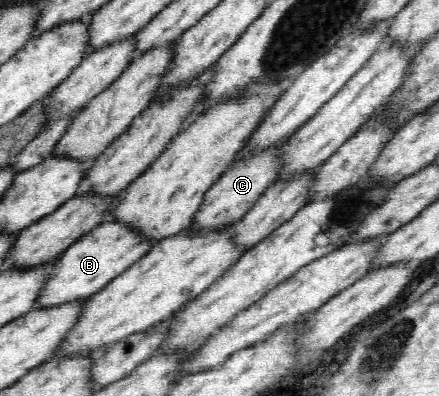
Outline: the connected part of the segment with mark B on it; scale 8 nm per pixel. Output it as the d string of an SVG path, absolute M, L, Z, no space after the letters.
M117 221L101 223L92 231L73 242L57 259L50 278L41 288L35 308L58 307L61 303L71 303L77 299L88 299L101 291L112 279L124 272L130 265L141 259L153 245L147 242L137 229Z

